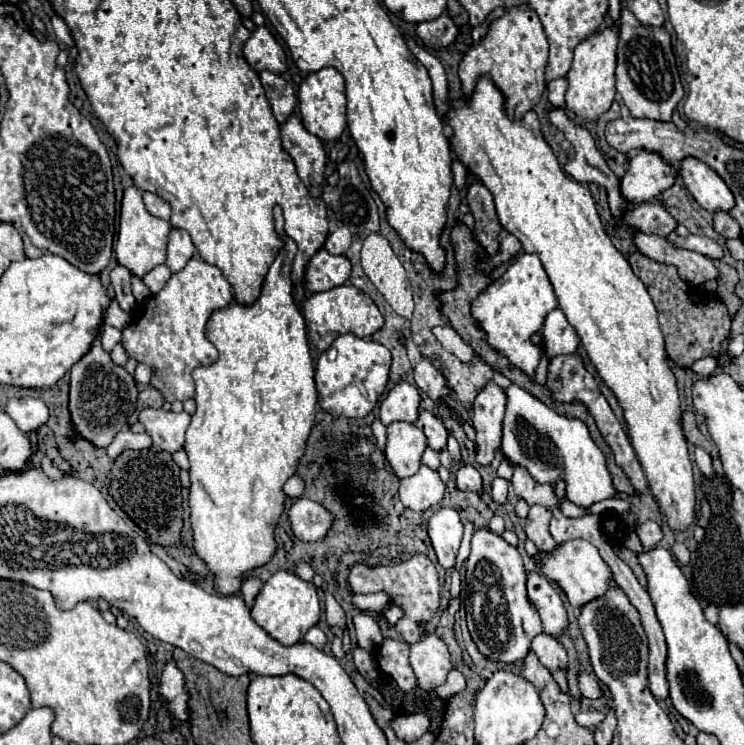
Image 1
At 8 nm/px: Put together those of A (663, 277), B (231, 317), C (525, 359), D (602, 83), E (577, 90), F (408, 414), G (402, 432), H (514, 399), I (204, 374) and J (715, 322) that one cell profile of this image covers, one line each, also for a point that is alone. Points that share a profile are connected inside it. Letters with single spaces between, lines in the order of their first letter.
A J
B I
C
D E
F
G
H

